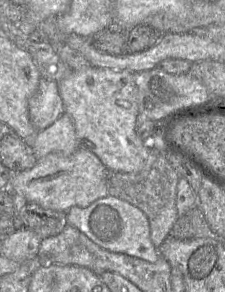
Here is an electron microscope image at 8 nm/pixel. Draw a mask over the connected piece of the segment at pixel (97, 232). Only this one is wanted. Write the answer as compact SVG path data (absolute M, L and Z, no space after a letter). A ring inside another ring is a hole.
M108 195L86 208L71 207L66 217L68 225L77 228L103 249L152 263L160 258L158 248L151 241L148 217L142 210L124 200Z

